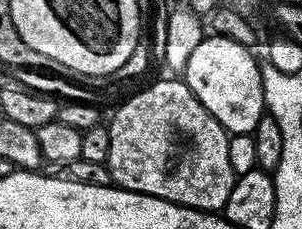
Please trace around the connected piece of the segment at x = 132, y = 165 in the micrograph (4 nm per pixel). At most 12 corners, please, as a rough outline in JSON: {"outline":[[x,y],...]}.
{"outline":[[184,81],[117,108],[113,183],[223,211],[230,135]]}

